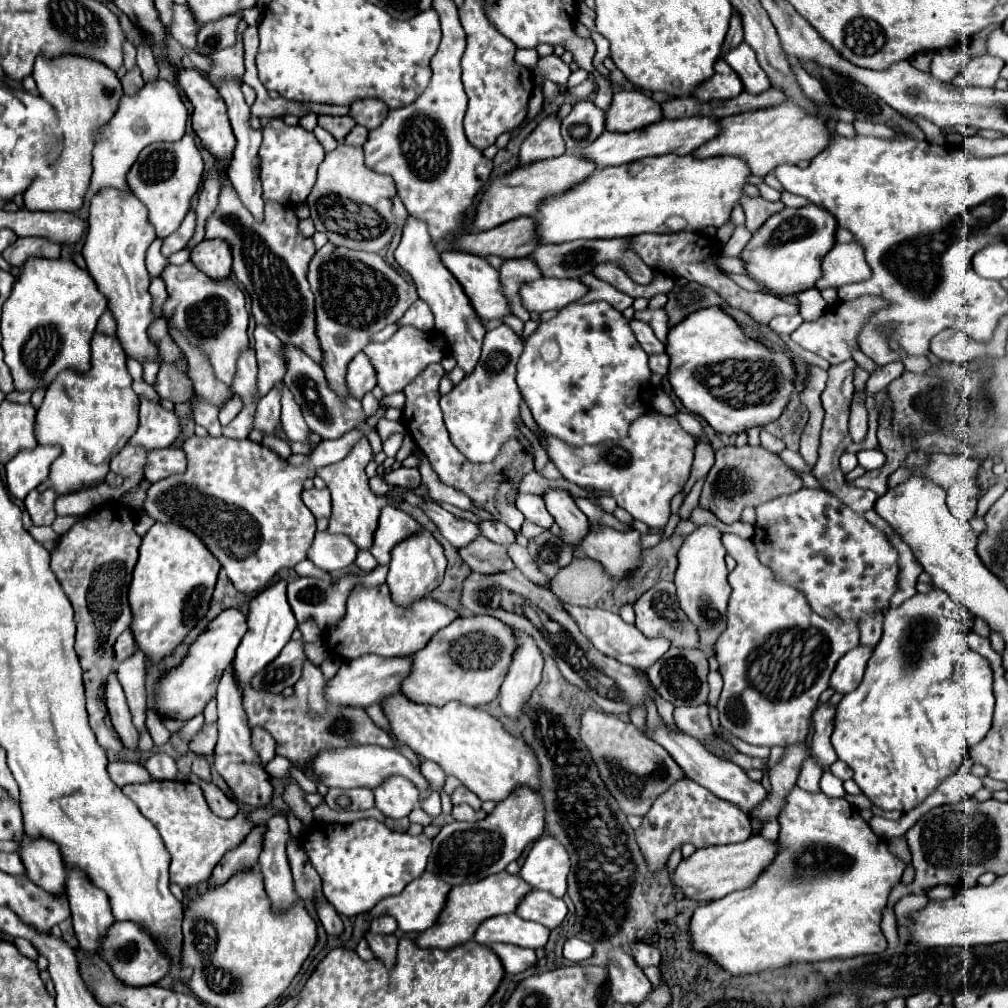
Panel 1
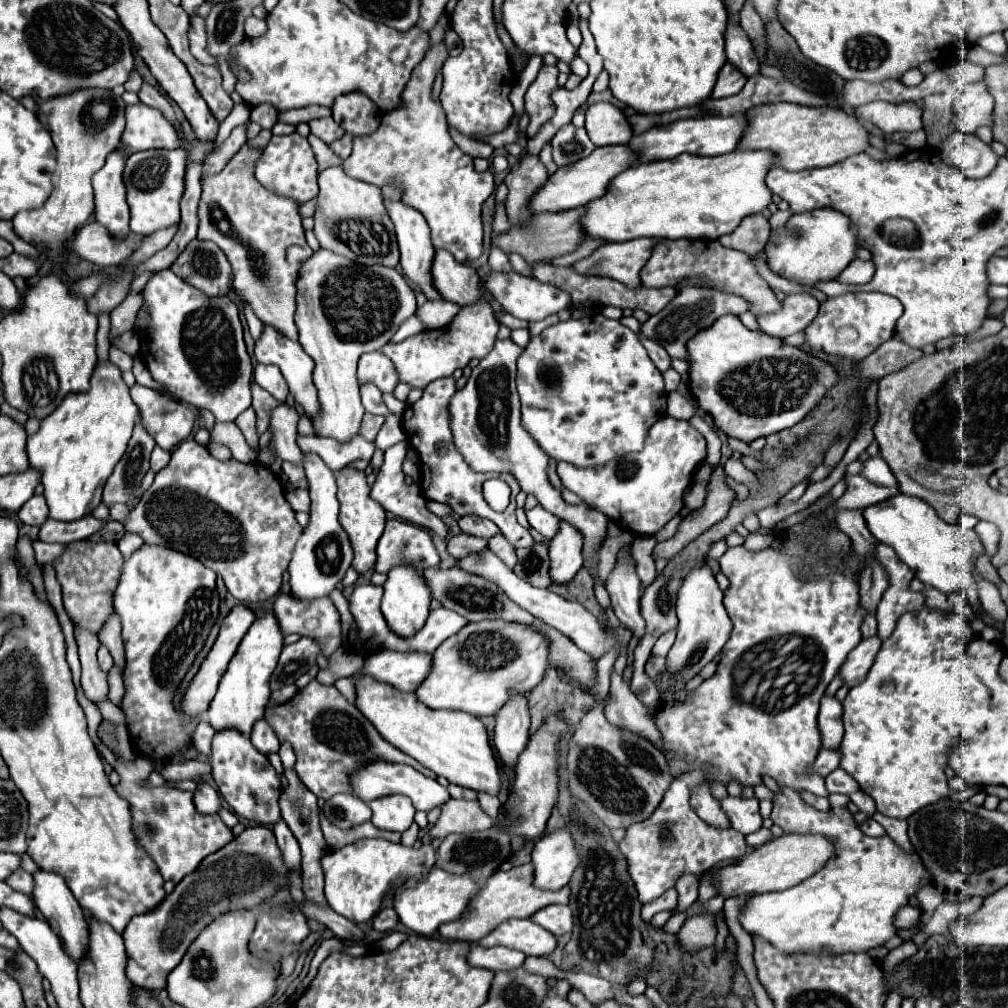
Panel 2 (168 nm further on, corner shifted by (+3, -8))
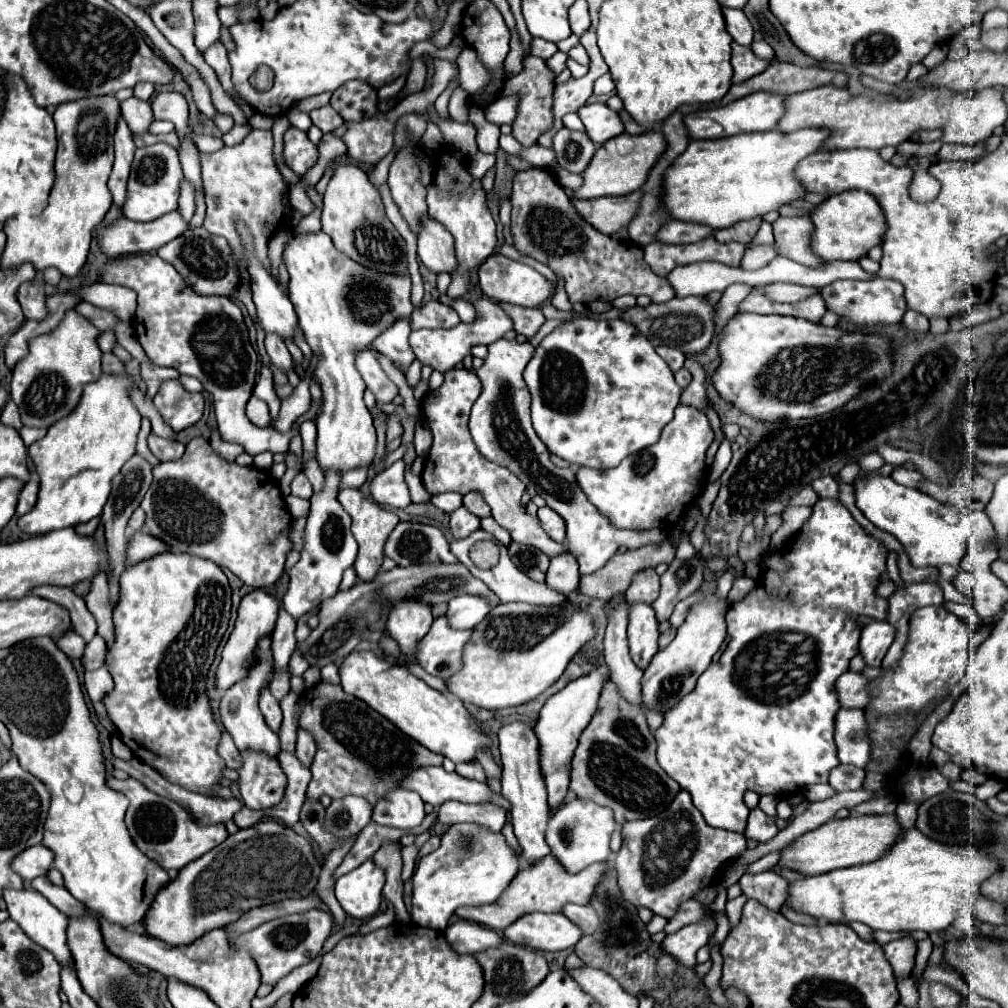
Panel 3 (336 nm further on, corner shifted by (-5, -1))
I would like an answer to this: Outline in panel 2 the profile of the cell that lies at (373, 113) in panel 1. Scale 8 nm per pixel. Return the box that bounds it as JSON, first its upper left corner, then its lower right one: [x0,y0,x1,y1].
[333,92,383,136]

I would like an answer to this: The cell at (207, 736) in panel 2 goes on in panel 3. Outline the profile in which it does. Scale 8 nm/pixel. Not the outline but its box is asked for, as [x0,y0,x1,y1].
[217,731,239,769]

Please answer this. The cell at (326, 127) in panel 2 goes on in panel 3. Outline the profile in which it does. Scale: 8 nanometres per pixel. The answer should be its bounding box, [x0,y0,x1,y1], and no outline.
[309,105,345,133]

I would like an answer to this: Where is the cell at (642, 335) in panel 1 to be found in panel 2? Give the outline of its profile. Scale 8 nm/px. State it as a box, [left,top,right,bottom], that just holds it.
[641,336,671,372]

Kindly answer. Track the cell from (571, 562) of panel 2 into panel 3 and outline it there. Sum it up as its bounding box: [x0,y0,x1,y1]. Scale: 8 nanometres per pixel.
[545,549,581,595]

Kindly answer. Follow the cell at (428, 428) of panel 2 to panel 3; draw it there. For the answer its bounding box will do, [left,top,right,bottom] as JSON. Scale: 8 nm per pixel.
[421,369,563,557]

